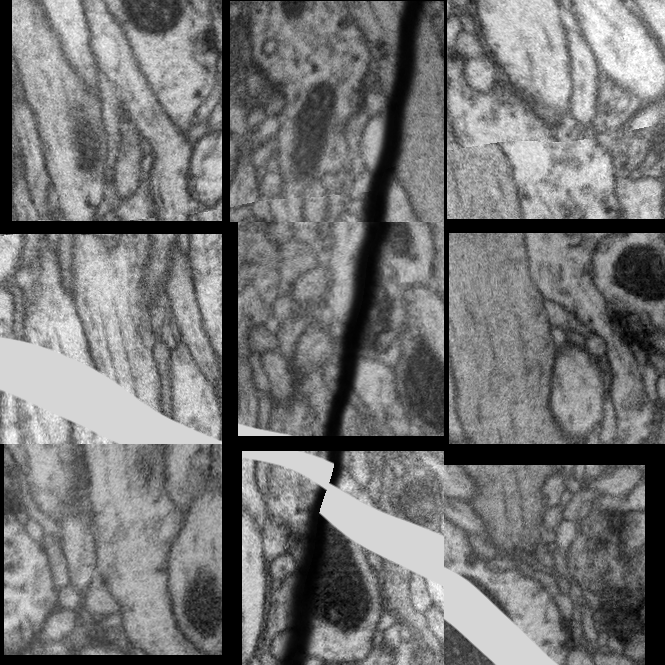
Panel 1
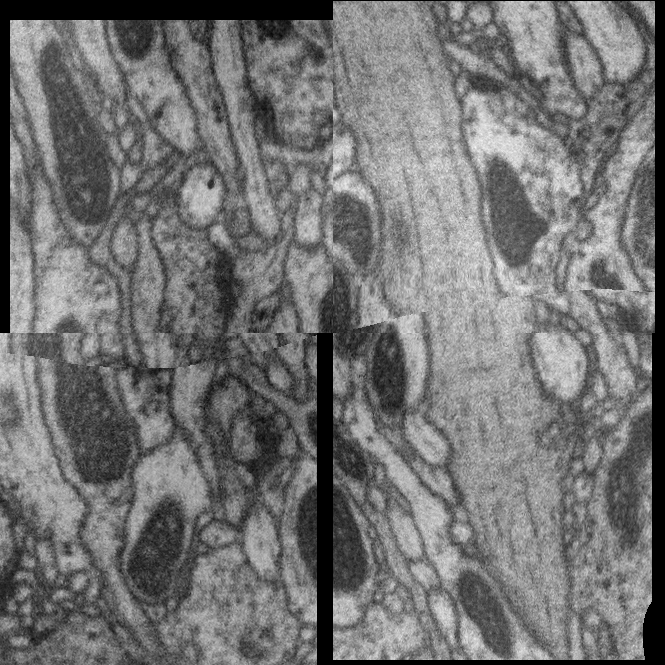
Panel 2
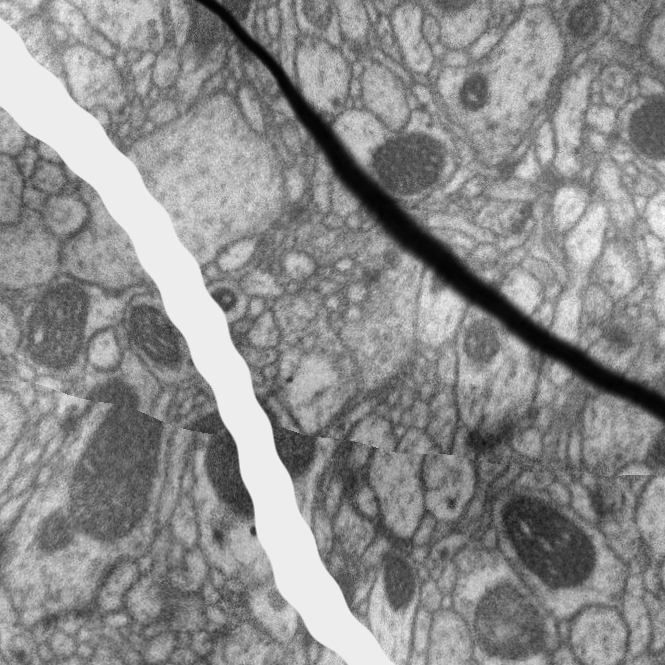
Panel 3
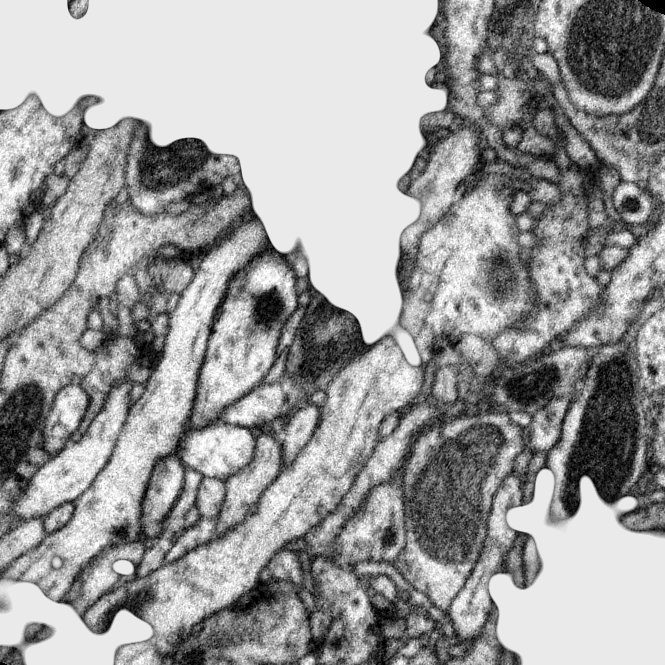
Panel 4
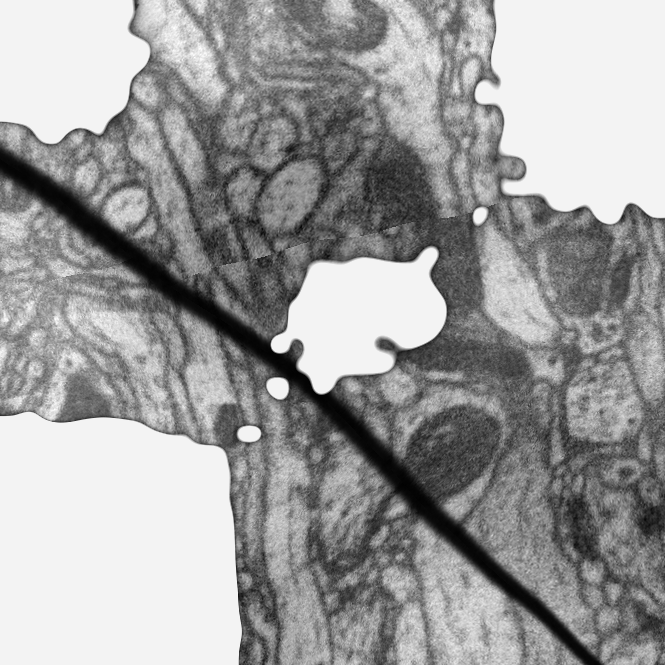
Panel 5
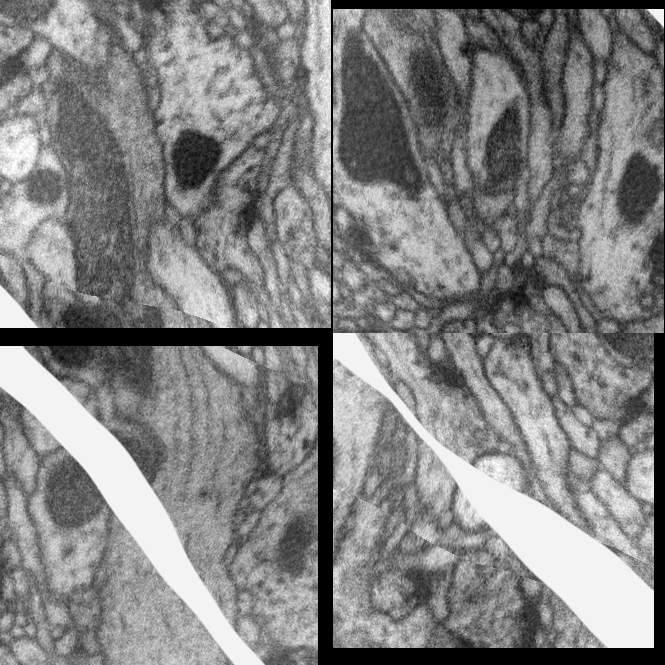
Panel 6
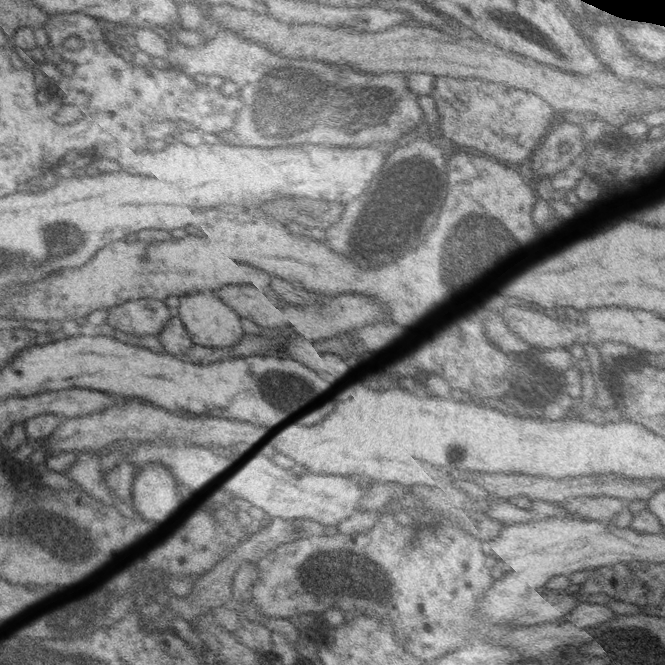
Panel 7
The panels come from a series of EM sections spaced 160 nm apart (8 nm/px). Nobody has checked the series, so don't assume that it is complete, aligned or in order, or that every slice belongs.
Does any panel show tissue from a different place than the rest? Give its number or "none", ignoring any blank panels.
3

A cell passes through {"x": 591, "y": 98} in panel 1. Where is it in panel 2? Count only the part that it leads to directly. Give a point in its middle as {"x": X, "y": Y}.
{"x": 586, "y": 70}

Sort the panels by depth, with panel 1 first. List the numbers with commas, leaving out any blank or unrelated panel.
1, 2, 6, 5, 7, 4

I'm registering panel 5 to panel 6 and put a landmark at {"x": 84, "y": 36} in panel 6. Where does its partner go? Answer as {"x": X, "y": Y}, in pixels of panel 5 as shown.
{"x": 409, "y": 63}

